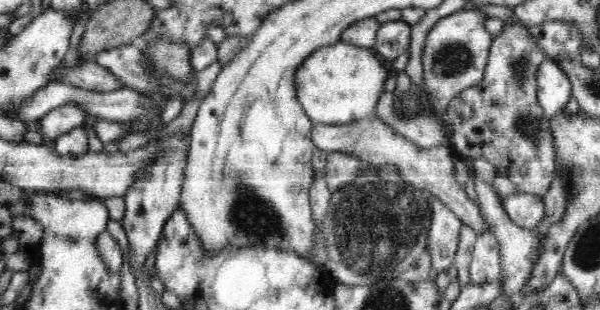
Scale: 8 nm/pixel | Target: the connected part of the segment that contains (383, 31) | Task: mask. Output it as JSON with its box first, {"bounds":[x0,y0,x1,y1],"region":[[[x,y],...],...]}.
{"bounds":[373,20,411,61],"region":[[[405,20],[383,22],[376,33],[373,51],[393,61],[409,49],[411,25]]]}

